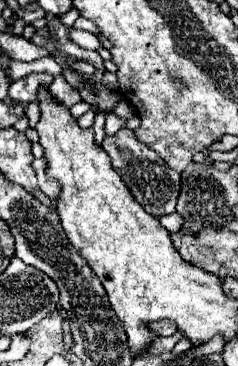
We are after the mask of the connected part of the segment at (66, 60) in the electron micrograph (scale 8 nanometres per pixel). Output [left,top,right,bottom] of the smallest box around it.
[32,16,118,110]

